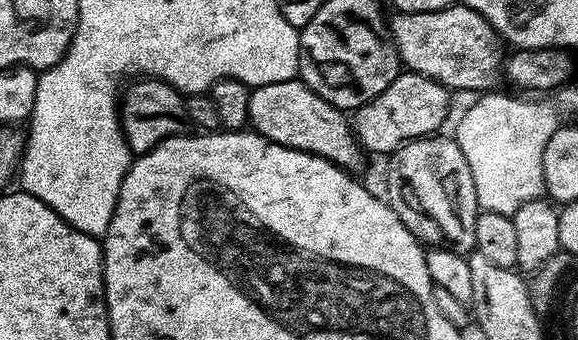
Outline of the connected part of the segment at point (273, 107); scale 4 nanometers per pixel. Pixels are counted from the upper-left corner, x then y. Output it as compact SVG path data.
M298 78L253 89L250 94L249 127L280 146L323 156L340 168L355 170L362 164L364 149L354 136L347 113L320 98L320 94L313 92Z

